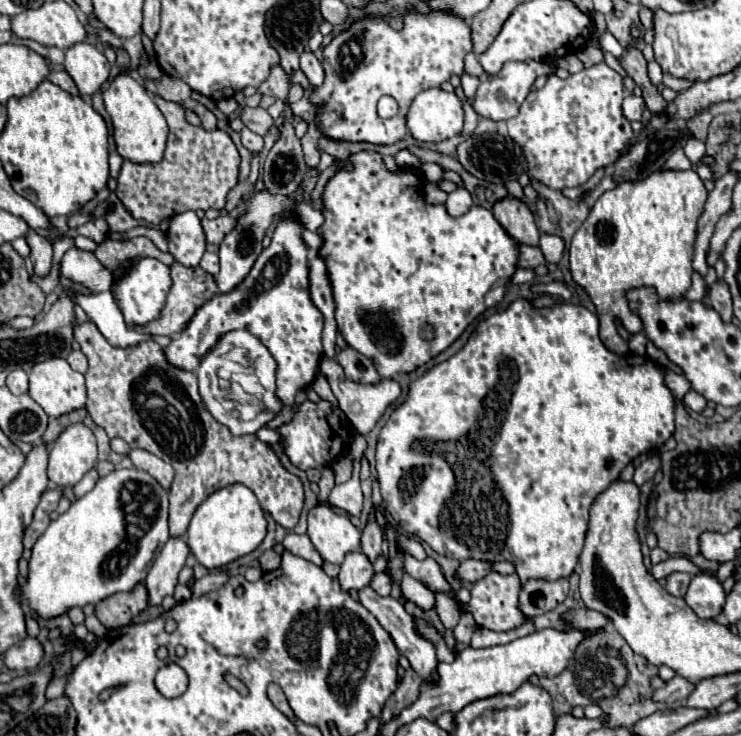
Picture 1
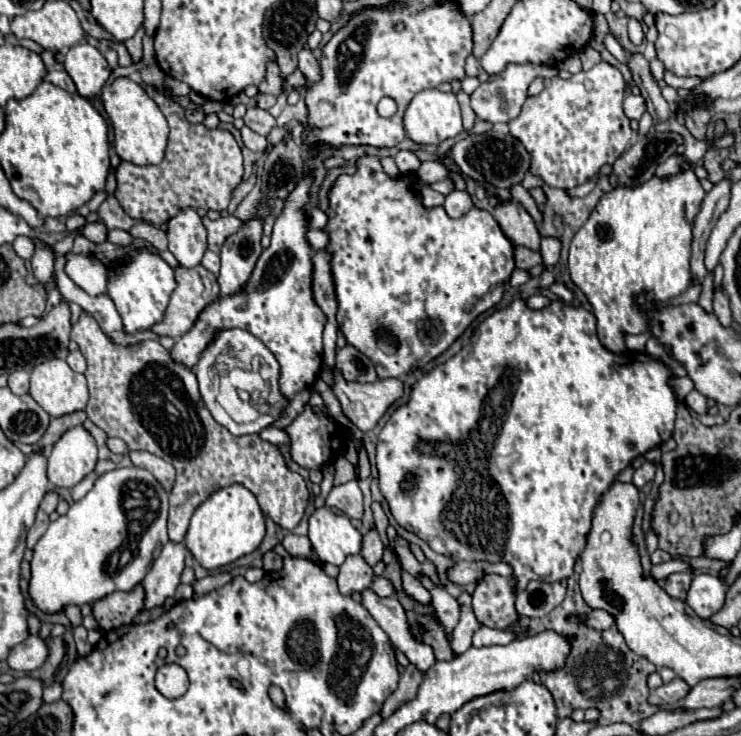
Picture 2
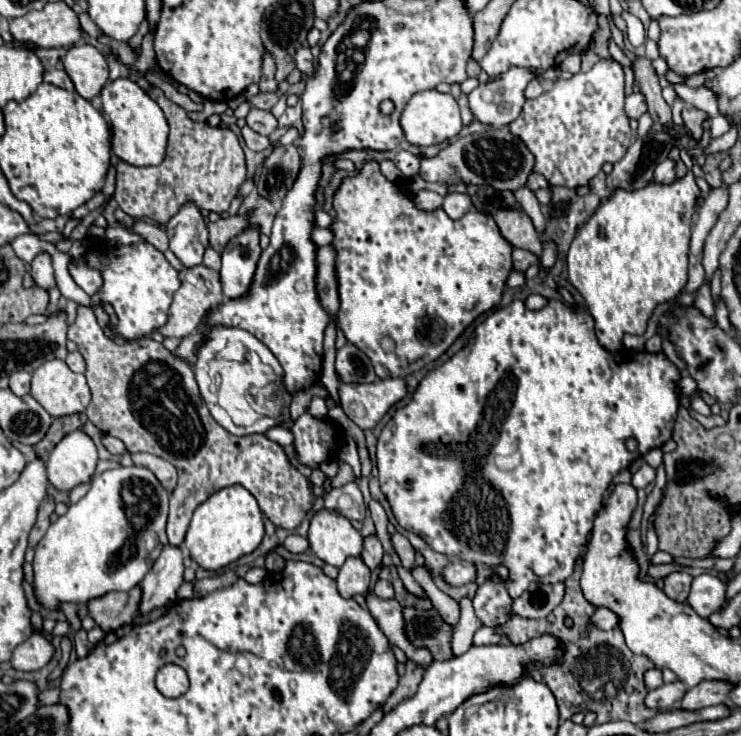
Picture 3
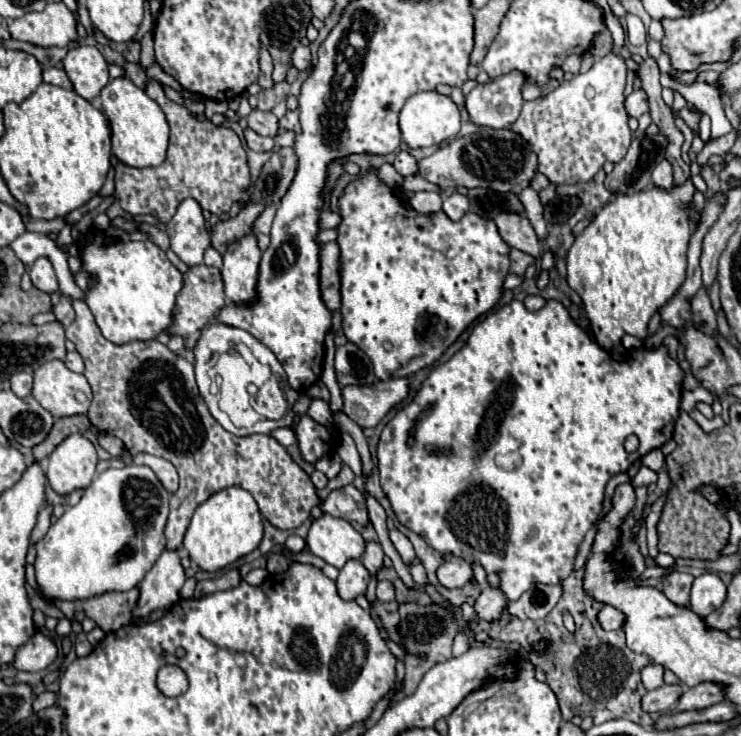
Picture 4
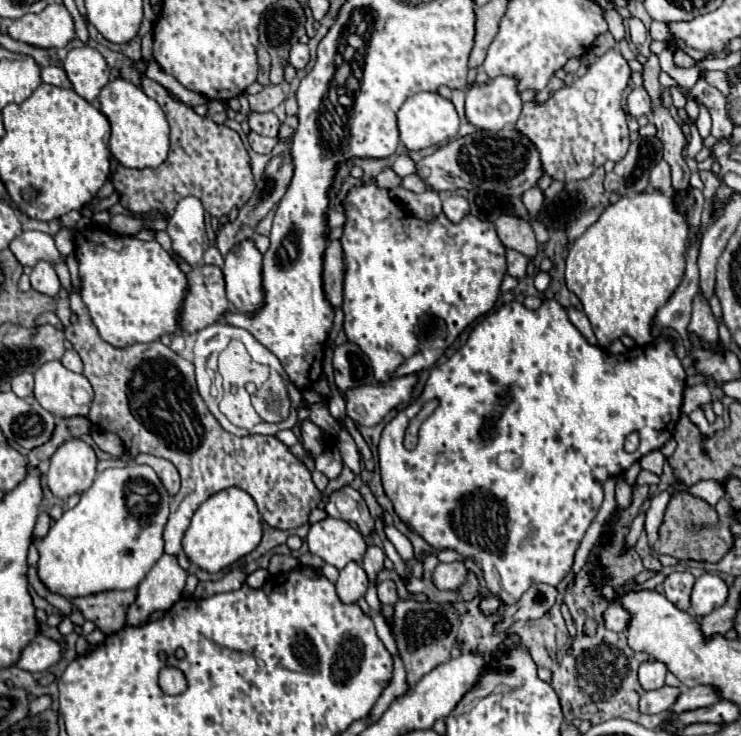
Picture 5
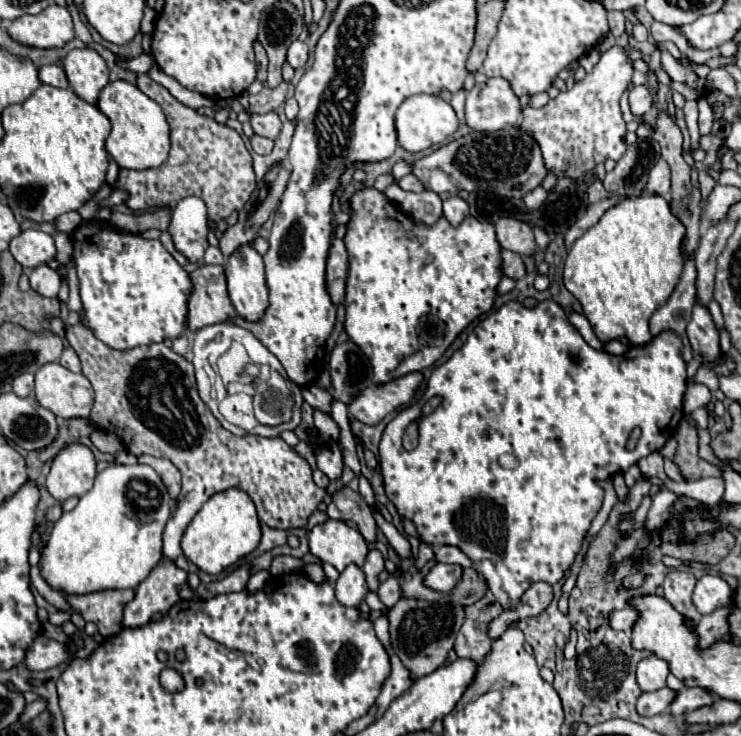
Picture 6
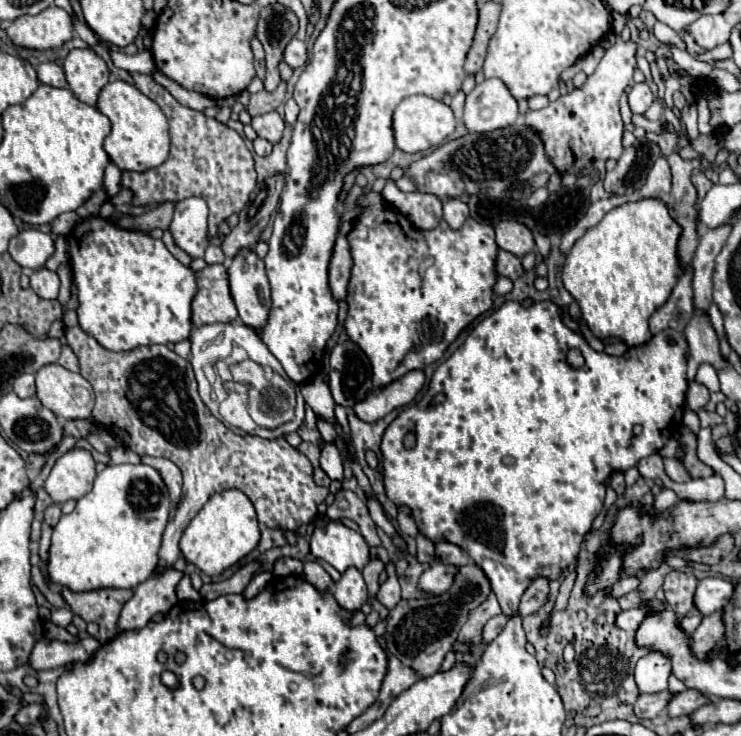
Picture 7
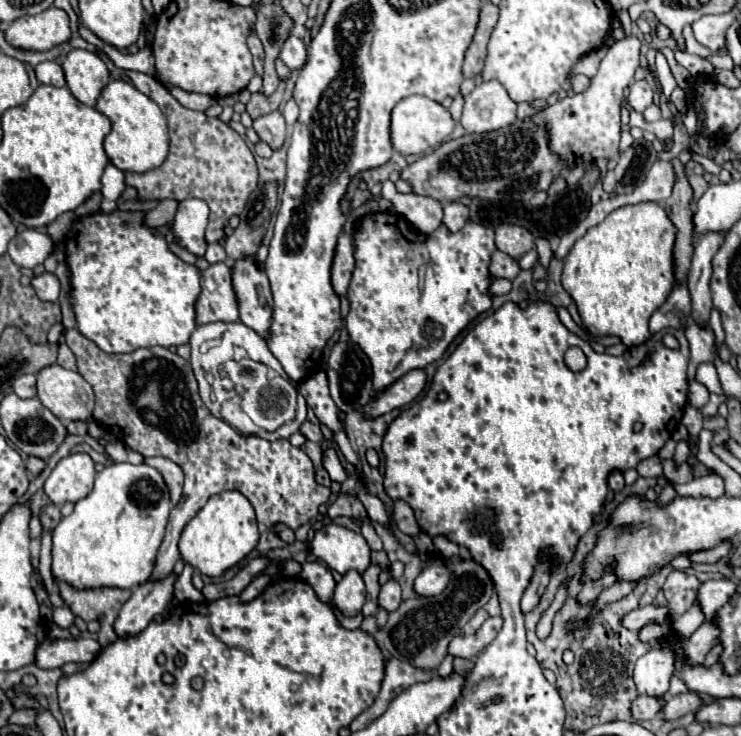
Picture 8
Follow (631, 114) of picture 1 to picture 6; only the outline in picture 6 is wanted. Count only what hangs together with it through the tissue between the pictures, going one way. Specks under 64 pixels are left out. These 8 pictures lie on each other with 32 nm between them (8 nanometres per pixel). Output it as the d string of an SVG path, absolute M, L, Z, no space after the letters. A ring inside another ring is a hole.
M632 86L628 100L630 100L630 110L636 118L648 114L650 108L652 108L652 102L654 102L652 94L648 92L646 86Z

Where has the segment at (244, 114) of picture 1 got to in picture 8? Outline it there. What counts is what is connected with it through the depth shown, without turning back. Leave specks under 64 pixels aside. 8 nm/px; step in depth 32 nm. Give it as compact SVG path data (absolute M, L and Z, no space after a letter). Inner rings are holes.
M278 110L256 118L252 128L258 132L260 140L270 144L272 148L280 148L284 138L286 138L286 122L284 122L284 116Z

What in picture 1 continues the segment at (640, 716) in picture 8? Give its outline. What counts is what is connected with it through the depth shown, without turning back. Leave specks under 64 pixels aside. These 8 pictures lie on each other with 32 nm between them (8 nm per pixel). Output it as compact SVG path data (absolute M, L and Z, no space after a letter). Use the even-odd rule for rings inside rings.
M676 674L666 684L666 688L660 688L660 690L654 692L654 700L666 702L666 704L674 704L674 702L680 702L680 700L686 700L692 694L694 688L696 688L696 684L692 684L690 680L686 680L686 678Z

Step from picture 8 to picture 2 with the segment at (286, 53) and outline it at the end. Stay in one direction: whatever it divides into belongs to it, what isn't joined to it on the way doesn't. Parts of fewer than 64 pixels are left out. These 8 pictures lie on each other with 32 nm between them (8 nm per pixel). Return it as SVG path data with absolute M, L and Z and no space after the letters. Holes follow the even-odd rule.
M304 48L298 56L298 68L302 70L302 74L308 78L308 82L320 82L322 74L320 74L320 64L314 58L314 54L310 52L310 48Z

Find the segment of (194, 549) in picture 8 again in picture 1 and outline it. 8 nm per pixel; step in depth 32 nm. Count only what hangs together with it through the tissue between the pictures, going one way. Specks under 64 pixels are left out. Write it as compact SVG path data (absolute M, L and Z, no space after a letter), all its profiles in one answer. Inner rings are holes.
M232 484L212 492L194 512L194 518L186 532L186 542L196 560L206 568L220 568L244 554L250 554L260 546L266 536L266 516L250 488L244 484Z

